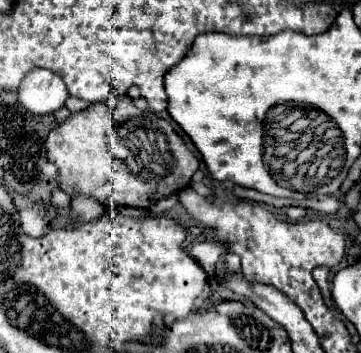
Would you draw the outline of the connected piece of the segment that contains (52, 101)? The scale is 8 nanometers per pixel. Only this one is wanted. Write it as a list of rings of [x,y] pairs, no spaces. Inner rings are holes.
[[[42,68],[30,70],[20,82],[16,94],[20,104],[34,114],[52,114],[62,108],[70,96],[62,78],[52,70]]]

